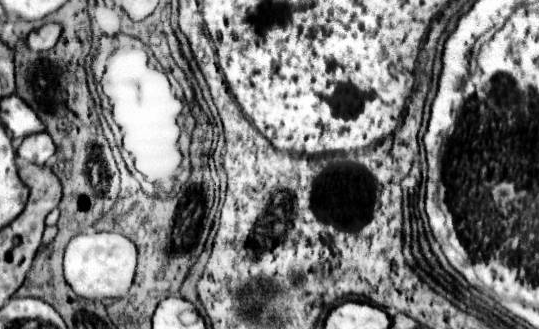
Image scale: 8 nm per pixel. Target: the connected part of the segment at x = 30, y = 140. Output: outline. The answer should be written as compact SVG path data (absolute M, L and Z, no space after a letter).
M34 133L22 141L18 147L18 157L36 165L52 165L54 163L54 143L48 133Z

